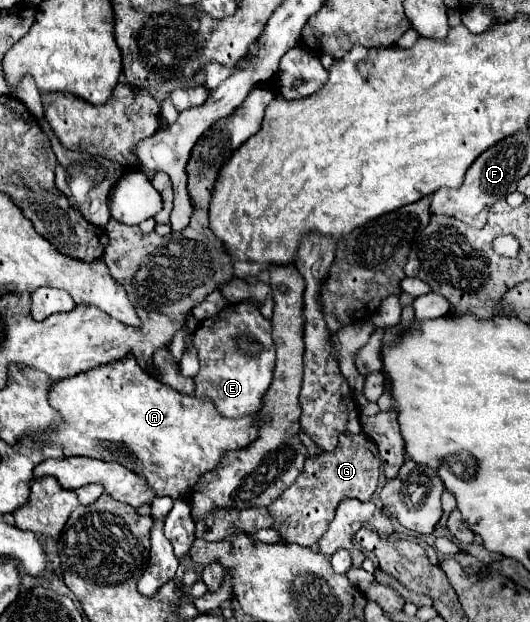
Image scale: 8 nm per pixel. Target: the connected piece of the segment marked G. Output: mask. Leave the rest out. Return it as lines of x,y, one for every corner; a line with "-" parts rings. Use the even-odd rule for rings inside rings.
344,431
336,451
306,459
304,473
268,507
270,515
274,517
274,529
280,531
282,541
286,543
314,547
326,533
326,527
334,519
334,511
342,499
358,497
360,501
370,501
378,485
378,471
380,455
374,441
362,437
362,433
354,437
350,431

